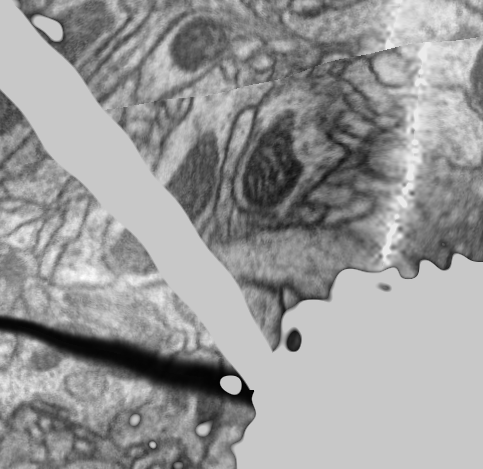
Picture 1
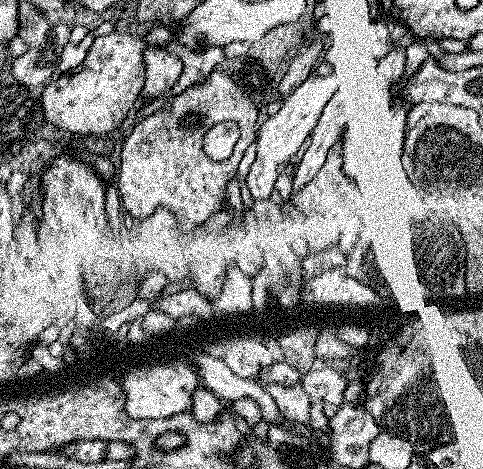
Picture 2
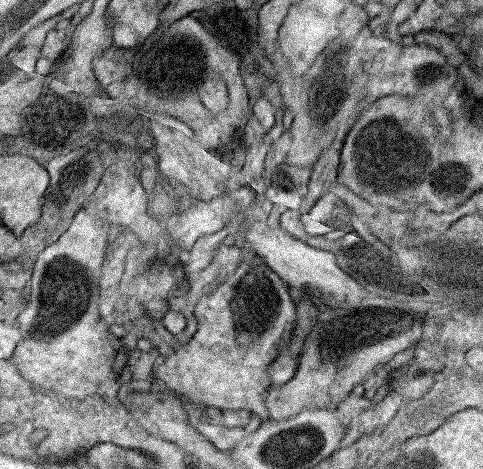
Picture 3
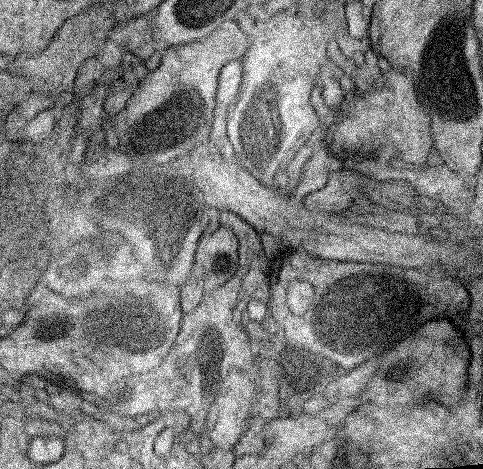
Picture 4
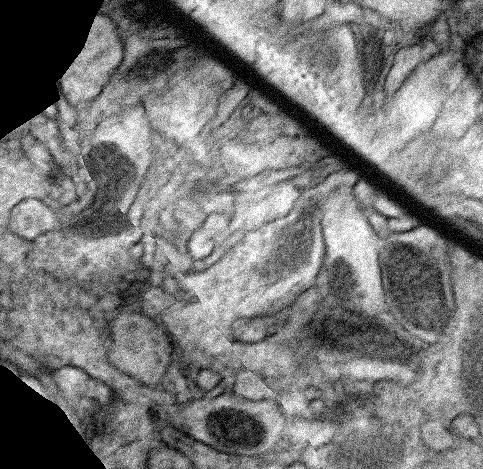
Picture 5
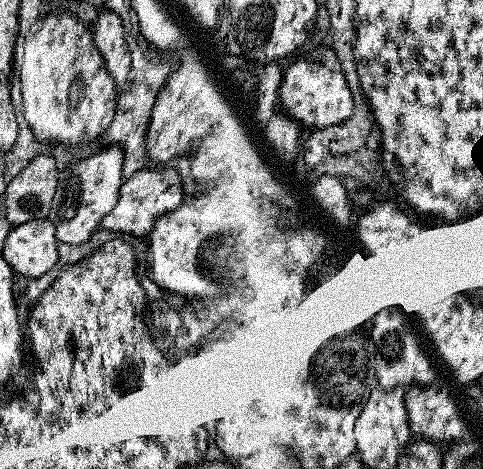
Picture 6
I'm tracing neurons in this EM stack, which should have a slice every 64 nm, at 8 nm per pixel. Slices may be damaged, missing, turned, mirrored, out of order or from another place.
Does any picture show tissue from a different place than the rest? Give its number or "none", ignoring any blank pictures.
6

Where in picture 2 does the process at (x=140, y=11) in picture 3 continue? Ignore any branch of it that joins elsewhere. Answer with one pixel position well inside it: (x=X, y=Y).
(x=163, y=72)

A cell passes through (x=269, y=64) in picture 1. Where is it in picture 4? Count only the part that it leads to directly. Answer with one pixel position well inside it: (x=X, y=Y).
(x=279, y=4)

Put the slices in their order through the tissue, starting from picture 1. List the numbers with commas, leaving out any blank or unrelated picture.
1, 4, 3, 5, 2

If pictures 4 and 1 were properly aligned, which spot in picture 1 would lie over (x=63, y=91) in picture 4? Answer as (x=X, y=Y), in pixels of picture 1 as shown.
(x=47, y=208)

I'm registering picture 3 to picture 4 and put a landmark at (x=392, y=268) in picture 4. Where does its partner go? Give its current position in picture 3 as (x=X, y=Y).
(x=145, y=100)

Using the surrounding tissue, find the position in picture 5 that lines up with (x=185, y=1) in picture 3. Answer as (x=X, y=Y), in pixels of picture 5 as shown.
(x=351, y=9)

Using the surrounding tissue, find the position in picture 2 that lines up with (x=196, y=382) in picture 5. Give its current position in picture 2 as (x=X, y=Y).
(x=240, y=414)

